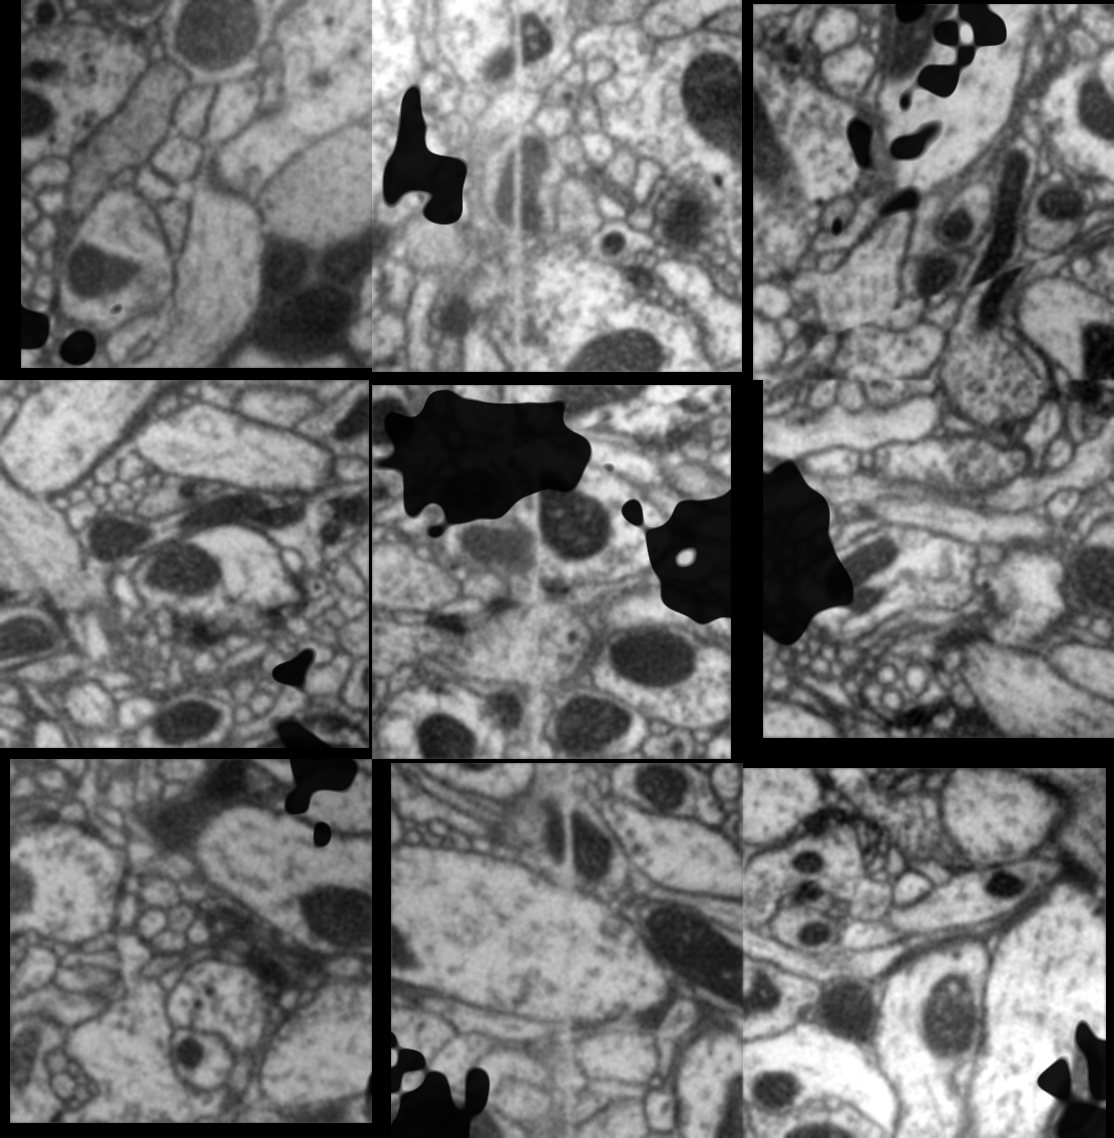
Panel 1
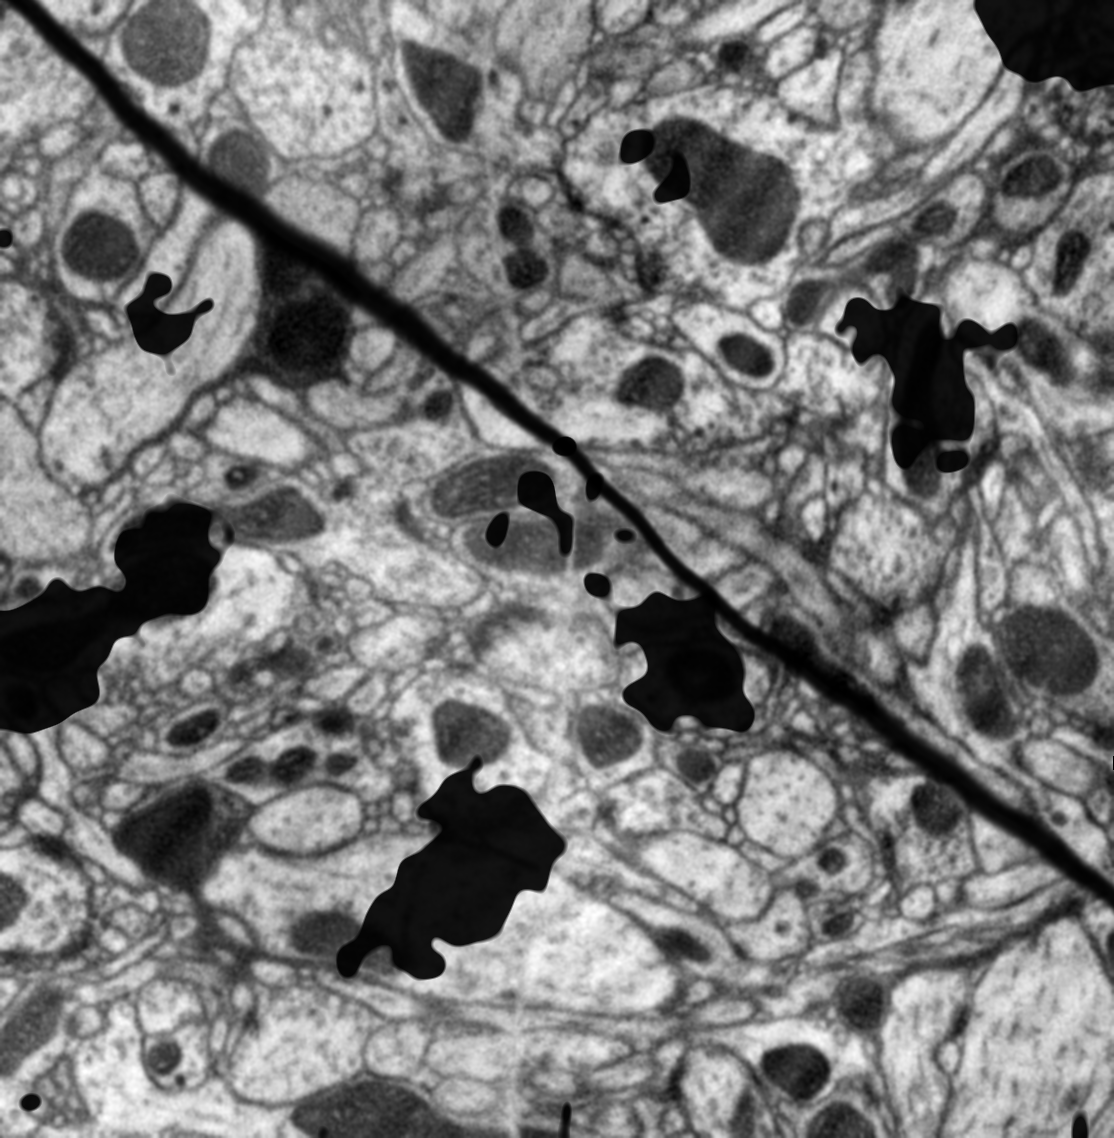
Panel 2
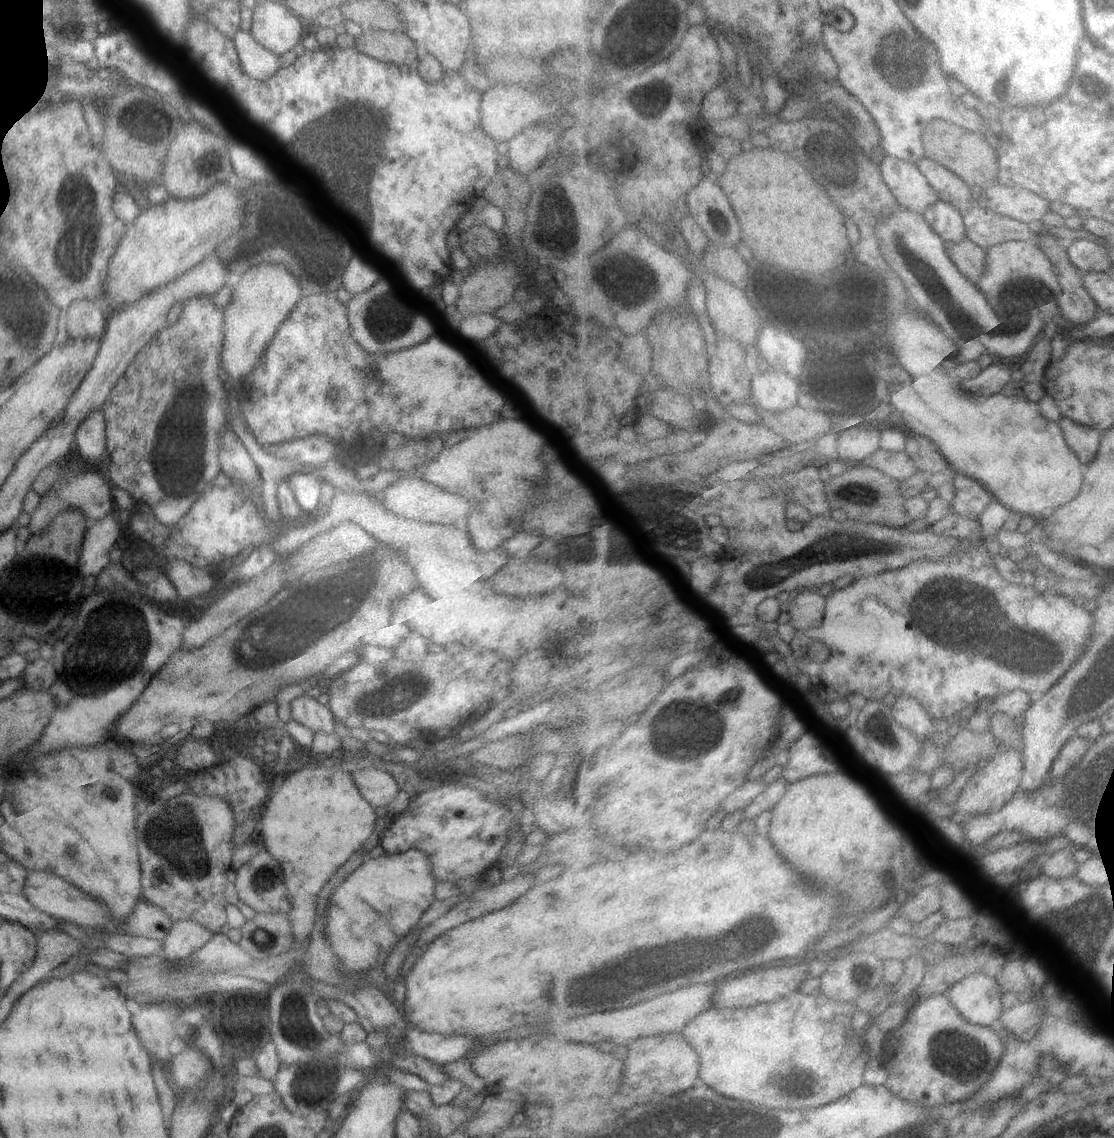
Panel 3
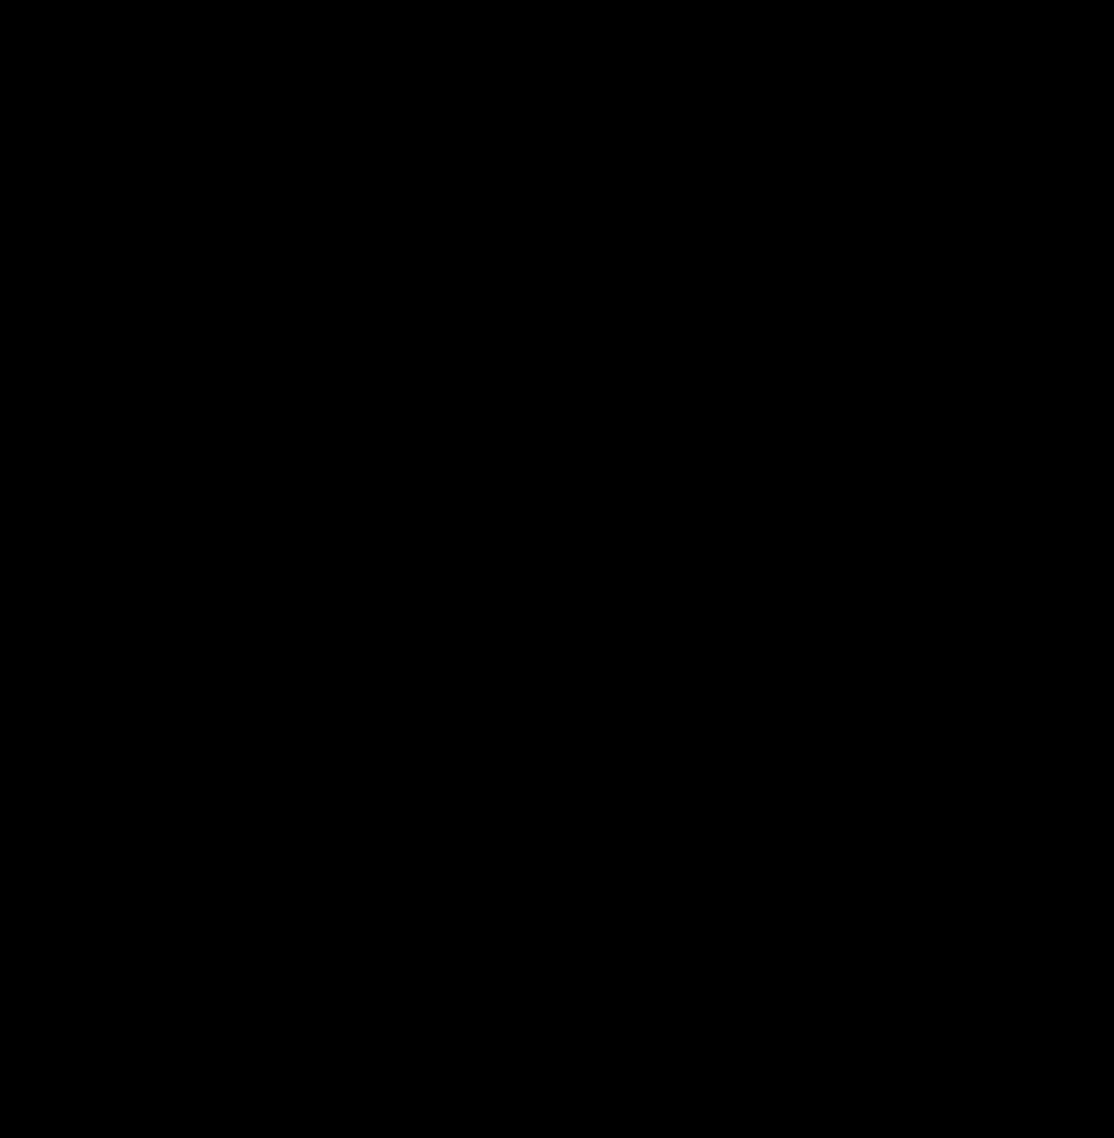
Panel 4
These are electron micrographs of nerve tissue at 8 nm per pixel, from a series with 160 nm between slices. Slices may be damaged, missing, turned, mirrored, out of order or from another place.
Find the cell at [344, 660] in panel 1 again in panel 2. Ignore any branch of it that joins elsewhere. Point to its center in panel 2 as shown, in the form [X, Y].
[333, 684]

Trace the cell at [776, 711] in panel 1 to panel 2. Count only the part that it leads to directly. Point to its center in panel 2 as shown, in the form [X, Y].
[788, 804]

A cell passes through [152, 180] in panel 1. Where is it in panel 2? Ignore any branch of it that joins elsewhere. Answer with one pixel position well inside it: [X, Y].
[127, 159]

